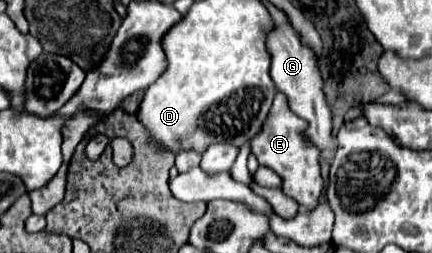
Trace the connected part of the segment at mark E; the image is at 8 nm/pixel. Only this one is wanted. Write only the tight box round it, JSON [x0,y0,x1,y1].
[251,93,323,209]

